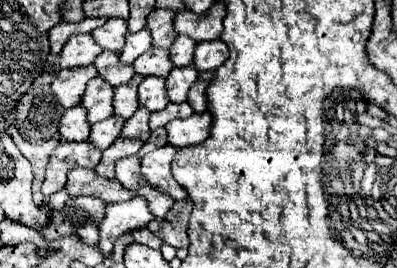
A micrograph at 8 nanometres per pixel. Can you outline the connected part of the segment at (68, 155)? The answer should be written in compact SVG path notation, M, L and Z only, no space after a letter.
M65 142L59 148L53 150L51 160L47 164L45 182L41 186L41 192L45 198L49 198L53 192L59 192L67 184L67 172L77 166L95 168L101 160L101 150L93 148L93 144L85 142Z

